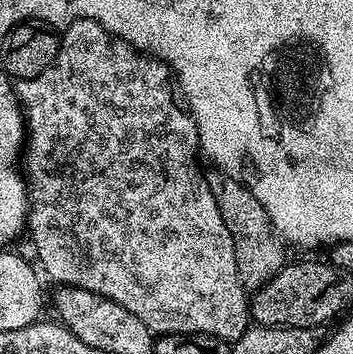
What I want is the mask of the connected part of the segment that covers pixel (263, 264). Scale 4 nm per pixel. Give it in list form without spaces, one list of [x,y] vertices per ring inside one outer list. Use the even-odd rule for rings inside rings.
[[[214,168],[208,169],[205,177],[209,192],[213,192],[213,201],[221,212],[221,220],[225,220],[229,236],[233,236],[233,252],[237,256],[237,268],[243,289],[248,292],[259,290],[266,282],[273,280],[273,276],[277,276],[277,272],[281,272],[281,268],[288,261],[289,255],[283,251],[285,243],[269,220],[261,200],[257,200],[257,196],[253,196],[253,192],[245,188],[245,184]]]

